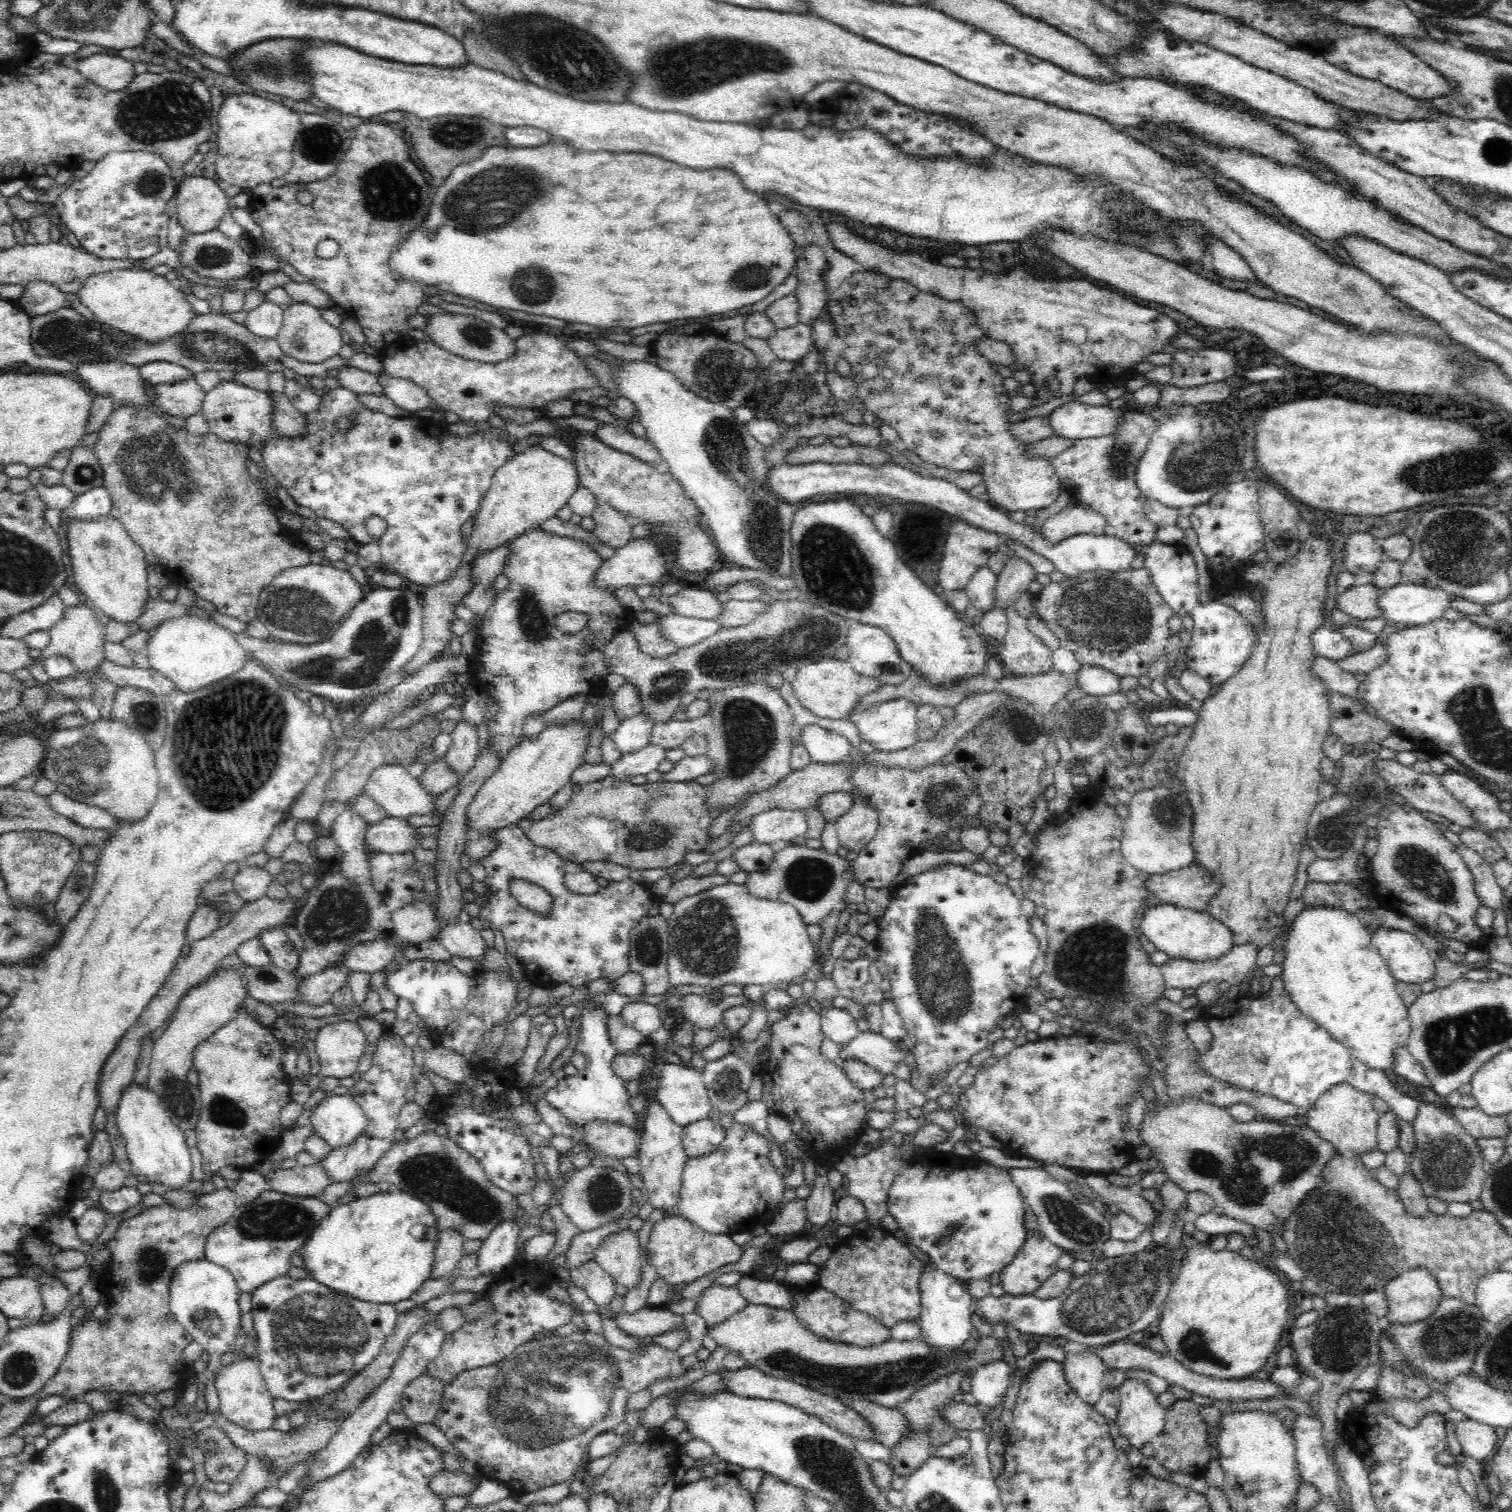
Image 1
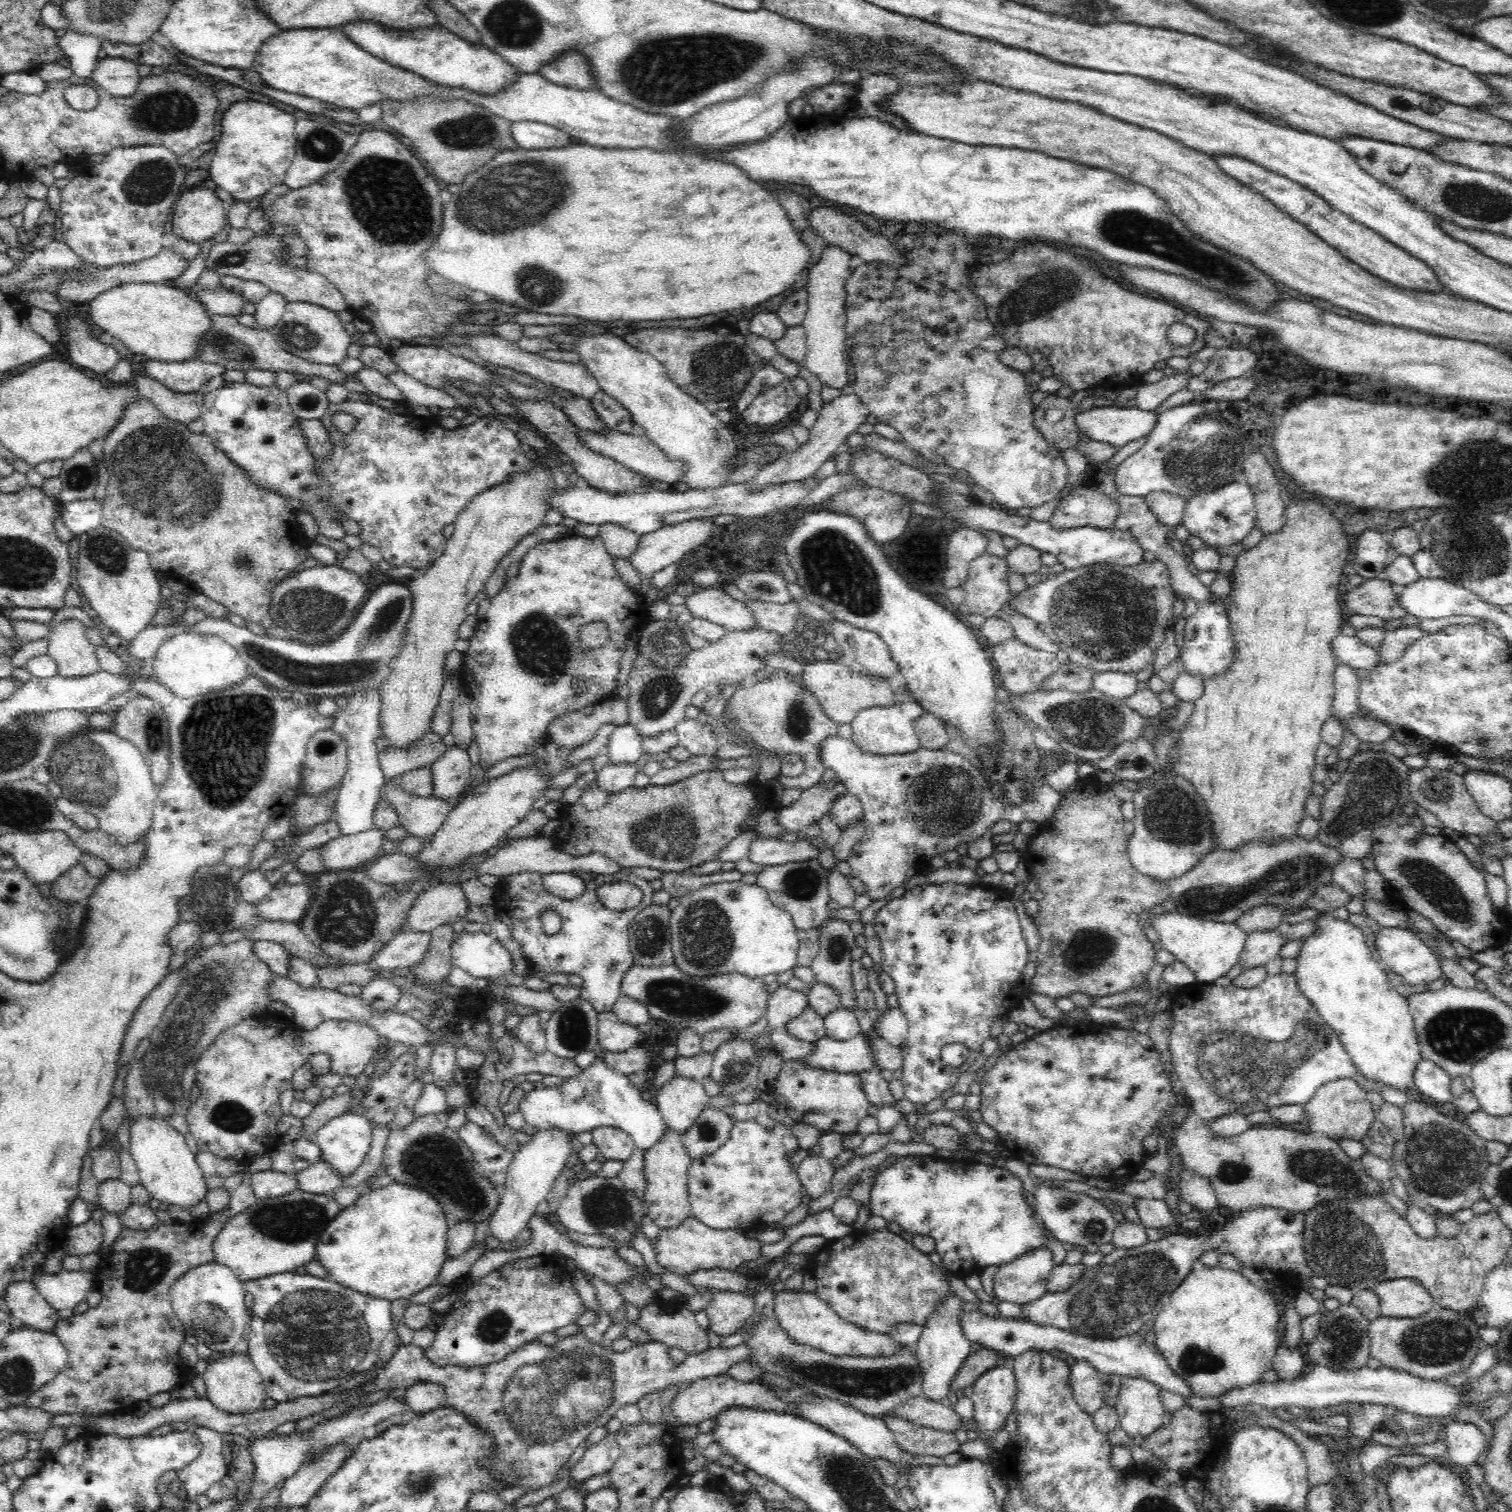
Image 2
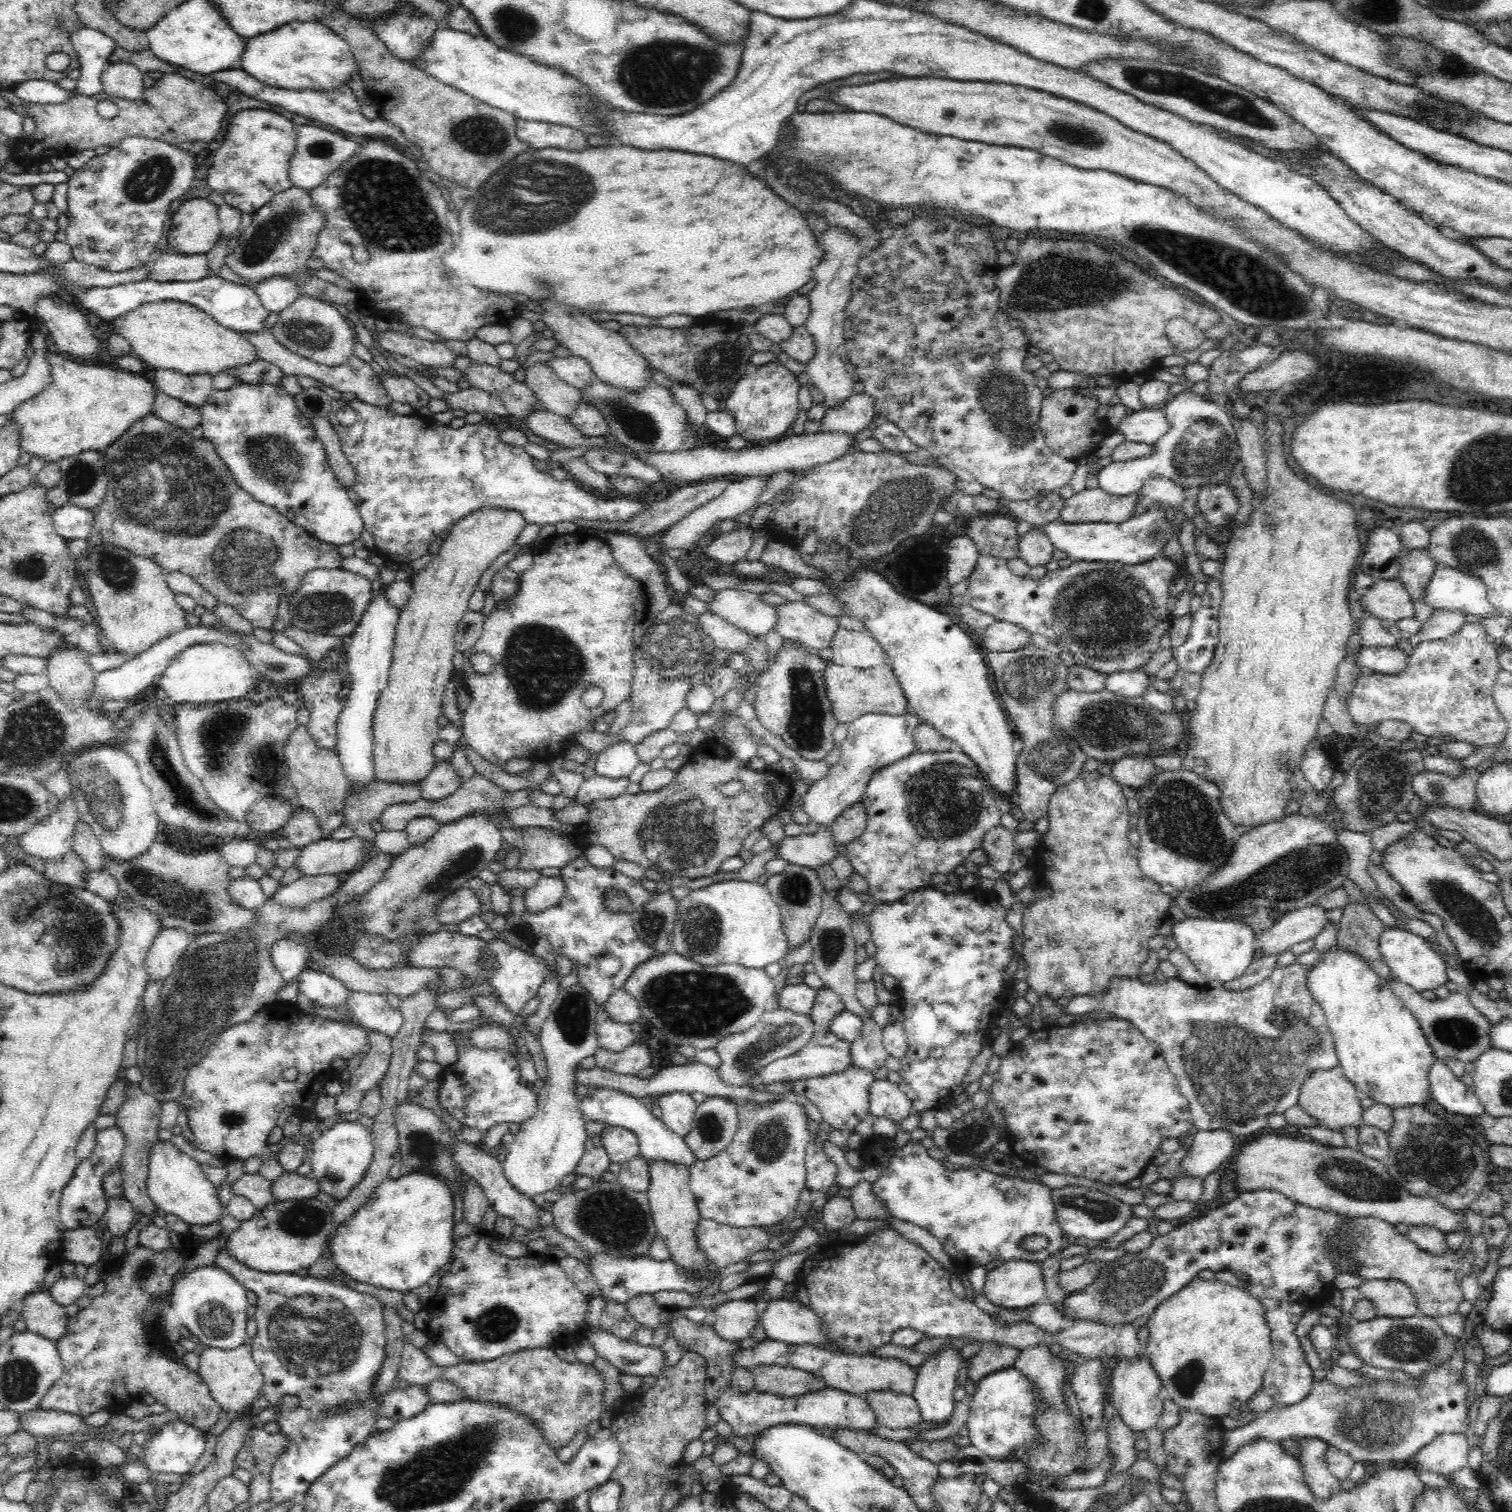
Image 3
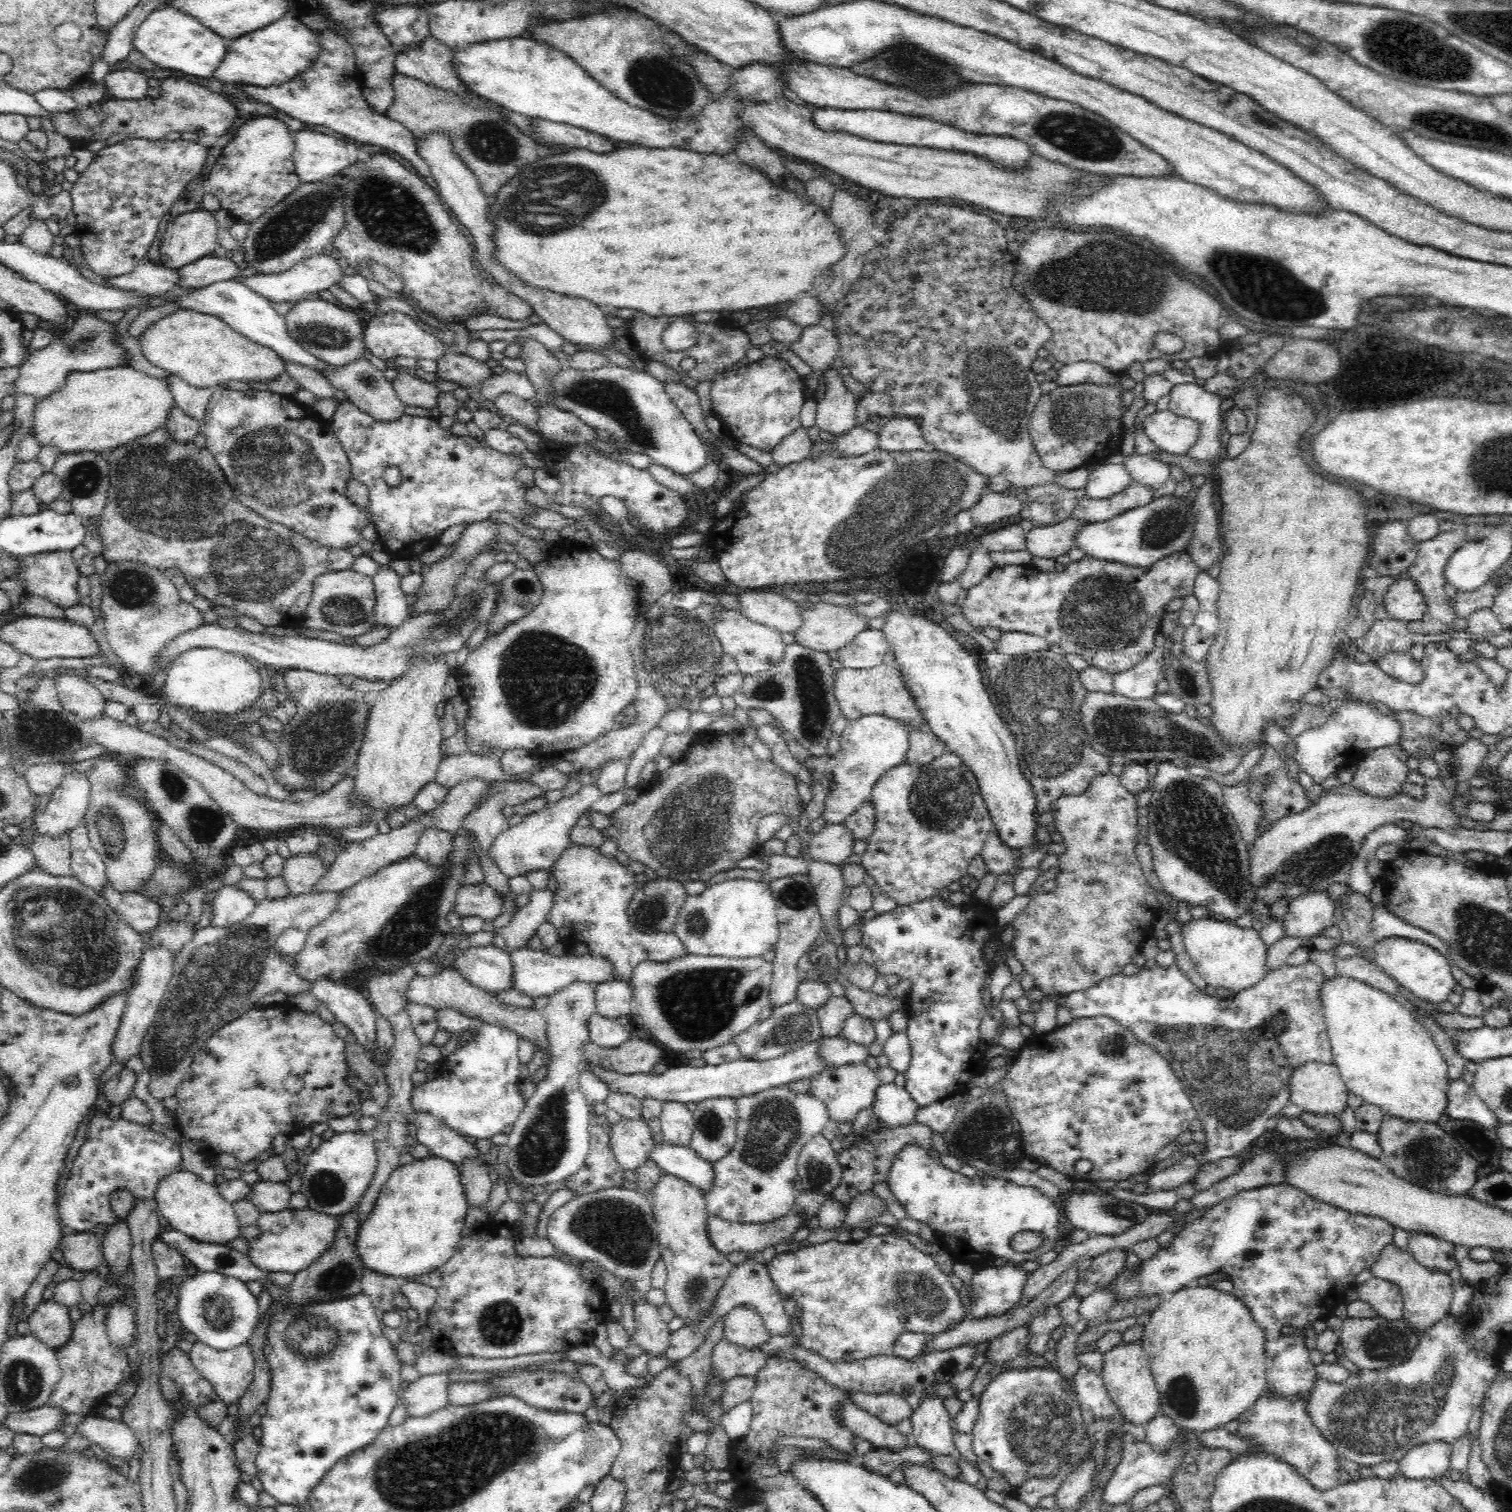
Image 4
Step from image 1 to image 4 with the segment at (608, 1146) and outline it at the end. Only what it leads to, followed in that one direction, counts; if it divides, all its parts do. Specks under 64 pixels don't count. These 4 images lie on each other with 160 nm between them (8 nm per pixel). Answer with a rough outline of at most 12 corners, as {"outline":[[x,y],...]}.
{"outline":[[644,1118],[610,1126],[618,1166],[634,1171],[654,1141]]}

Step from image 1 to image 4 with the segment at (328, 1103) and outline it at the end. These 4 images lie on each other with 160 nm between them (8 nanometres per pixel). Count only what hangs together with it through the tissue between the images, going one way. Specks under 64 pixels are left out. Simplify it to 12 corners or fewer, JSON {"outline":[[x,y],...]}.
{"outline":[[336,1132],[306,1156],[301,1192],[338,1216],[377,1167],[369,1133]]}

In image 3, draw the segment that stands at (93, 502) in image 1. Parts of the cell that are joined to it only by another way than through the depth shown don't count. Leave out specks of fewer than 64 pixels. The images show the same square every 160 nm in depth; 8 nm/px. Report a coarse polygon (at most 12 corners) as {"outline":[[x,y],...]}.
{"outline":[[69,502],[55,510],[55,531],[88,539],[95,514]]}

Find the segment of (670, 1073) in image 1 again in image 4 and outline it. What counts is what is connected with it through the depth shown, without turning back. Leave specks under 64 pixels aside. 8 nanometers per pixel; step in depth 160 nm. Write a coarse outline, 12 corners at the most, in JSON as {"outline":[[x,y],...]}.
{"outline":[[680,1102],[662,1105],[663,1140],[689,1146],[693,1112]]}

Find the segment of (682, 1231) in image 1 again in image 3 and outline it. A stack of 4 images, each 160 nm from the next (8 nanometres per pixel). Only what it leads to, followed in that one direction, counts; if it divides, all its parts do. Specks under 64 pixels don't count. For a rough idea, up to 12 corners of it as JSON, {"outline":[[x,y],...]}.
{"outline":[[699,1218],[698,1249],[721,1271],[766,1250],[784,1228],[736,1228]]}

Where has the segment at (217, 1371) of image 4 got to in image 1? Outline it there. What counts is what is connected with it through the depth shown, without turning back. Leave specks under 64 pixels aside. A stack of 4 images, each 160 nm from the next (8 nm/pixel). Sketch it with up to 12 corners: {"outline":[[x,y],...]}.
{"outline":[[260,1362],[215,1375],[223,1418],[251,1432],[277,1418]]}

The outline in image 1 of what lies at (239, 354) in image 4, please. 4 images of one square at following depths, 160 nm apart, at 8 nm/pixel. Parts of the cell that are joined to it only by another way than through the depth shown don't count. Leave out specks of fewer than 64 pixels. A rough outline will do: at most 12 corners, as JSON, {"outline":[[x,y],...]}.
{"outline":[[152,271],[90,274],[76,292],[104,324],[146,343],[193,315]]}

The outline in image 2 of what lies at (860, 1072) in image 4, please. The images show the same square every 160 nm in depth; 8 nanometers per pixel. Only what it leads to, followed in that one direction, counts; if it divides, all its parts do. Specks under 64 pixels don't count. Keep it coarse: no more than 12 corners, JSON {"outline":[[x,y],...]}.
{"outline":[[783,1059],[765,1092],[820,1134],[857,1132],[870,1103],[856,1073]]}

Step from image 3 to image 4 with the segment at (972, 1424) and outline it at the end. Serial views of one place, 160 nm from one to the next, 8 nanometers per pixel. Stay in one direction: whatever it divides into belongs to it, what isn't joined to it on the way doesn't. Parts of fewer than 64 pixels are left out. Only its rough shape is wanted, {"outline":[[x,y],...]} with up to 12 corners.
{"outline":[[1042,1367],[978,1398],[972,1447],[1012,1486],[1089,1454],[1075,1393]]}

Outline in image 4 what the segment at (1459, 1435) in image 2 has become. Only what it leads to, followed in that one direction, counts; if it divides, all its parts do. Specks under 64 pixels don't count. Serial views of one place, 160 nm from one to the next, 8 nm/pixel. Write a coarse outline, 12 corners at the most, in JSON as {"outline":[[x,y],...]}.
{"outline":[[1431,1441],[1399,1460],[1406,1478],[1434,1480],[1448,1470],[1452,1444]]}

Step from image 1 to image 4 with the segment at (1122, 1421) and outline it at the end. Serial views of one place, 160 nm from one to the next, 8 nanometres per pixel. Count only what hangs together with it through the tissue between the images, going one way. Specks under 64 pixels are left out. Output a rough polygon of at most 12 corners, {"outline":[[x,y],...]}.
{"outline":[[1141,1342],[1103,1354],[1103,1384],[1132,1424],[1161,1402]]}

